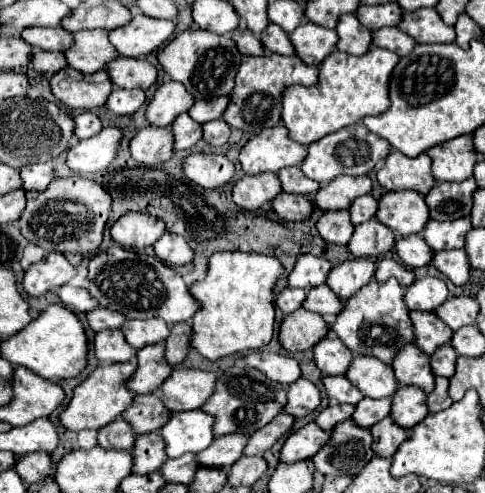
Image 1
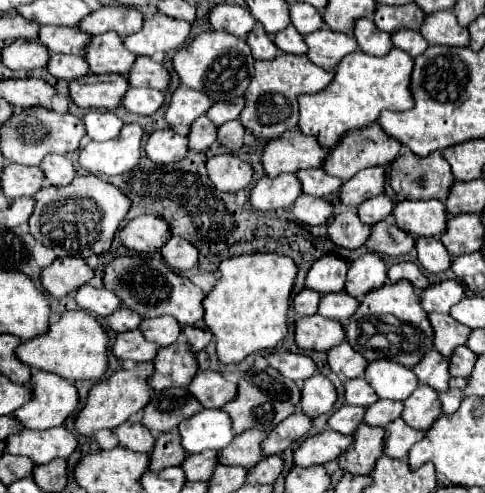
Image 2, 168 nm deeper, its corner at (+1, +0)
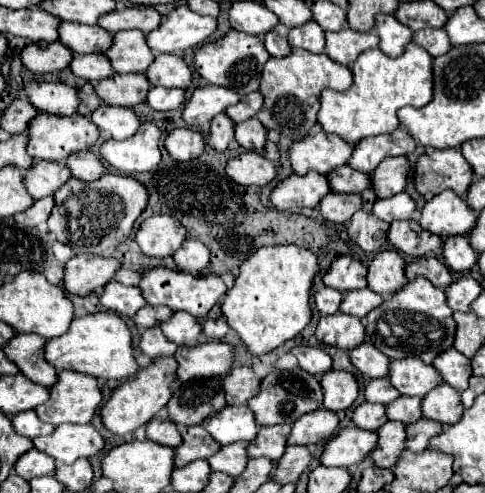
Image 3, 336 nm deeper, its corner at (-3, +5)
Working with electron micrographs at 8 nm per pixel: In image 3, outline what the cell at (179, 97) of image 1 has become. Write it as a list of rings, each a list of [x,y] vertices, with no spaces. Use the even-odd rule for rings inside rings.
[[[202,84],[194,90],[194,94],[190,96],[190,100],[184,102],[182,108],[182,120],[188,126],[200,126],[204,122],[210,122],[210,118],[214,118],[216,114],[224,112],[228,106],[236,104],[240,98],[236,92],[222,88],[222,86],[210,86],[210,84]]]

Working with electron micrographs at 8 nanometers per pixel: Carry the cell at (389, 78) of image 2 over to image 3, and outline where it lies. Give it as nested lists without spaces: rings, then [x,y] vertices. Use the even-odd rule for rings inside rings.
[[[408,44],[400,58],[388,58],[378,48],[366,50],[356,58],[352,74],[354,82],[348,90],[322,90],[318,110],[318,124],[322,126],[322,130],[344,138],[344,142],[348,142],[350,146],[368,136],[390,134],[398,126],[398,108],[422,108],[432,98],[432,56],[416,44]]]

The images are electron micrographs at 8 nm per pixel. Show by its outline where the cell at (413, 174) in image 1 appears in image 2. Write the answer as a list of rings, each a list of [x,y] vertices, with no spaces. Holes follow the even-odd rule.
[[[434,151],[428,157],[406,153],[392,163],[390,185],[400,199],[444,201],[452,183],[452,171],[448,167],[448,161],[442,157],[442,151]]]

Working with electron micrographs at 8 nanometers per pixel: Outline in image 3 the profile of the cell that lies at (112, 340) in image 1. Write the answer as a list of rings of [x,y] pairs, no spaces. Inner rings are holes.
[[[152,326],[152,328],[146,328],[140,336],[140,342],[138,342],[138,348],[150,356],[150,358],[156,358],[156,356],[174,356],[176,352],[176,344],[168,342],[166,336],[162,334],[162,330],[158,326]]]

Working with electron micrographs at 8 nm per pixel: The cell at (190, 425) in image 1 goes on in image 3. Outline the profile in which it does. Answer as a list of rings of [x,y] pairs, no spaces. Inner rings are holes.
[[[226,406],[208,416],[202,426],[218,444],[236,442],[234,438],[244,438],[248,442],[258,432],[252,412],[246,406]]]

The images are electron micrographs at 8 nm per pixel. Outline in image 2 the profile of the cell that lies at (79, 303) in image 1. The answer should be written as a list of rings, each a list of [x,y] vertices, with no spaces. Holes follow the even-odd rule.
[[[84,285],[78,289],[76,293],[76,303],[88,311],[88,313],[94,313],[98,317],[108,317],[112,315],[114,311],[118,311],[122,307],[120,303],[120,297],[114,295],[112,291],[108,291],[106,287],[92,287],[92,285]]]

